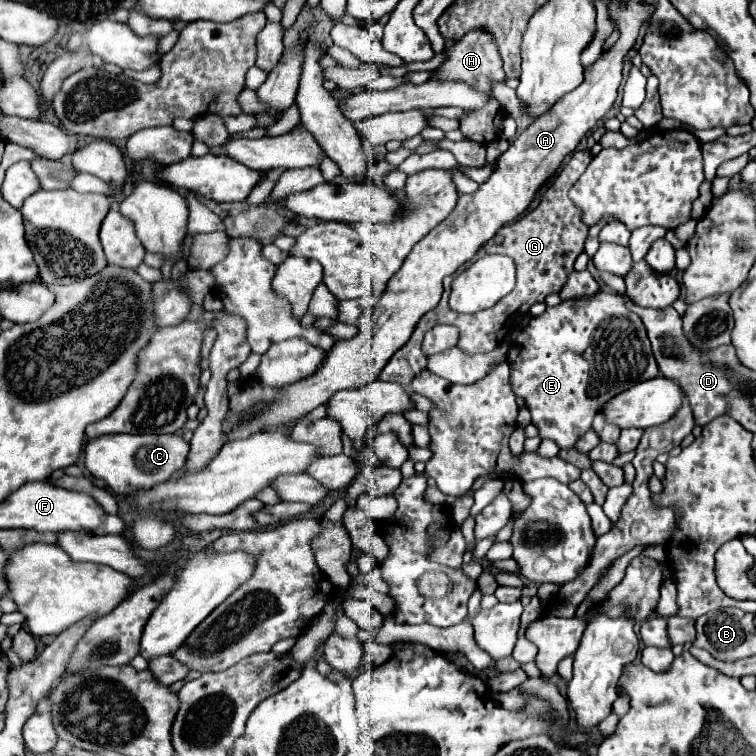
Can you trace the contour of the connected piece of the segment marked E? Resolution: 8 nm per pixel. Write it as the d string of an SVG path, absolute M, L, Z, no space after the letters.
M606 290L594 296L562 300L558 306L548 306L544 314L534 316L508 350L508 364L512 370L512 390L530 408L532 424L540 428L542 438L552 438L560 448L574 448L576 440L592 428L594 416L608 400L660 374L642 320L626 308L616 292Z

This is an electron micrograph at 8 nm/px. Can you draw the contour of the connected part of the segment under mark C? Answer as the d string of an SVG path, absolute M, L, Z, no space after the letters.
M104 434L86 442L84 464L88 472L94 478L102 478L114 494L130 496L140 488L152 488L180 472L186 464L188 450L188 442L176 434Z

